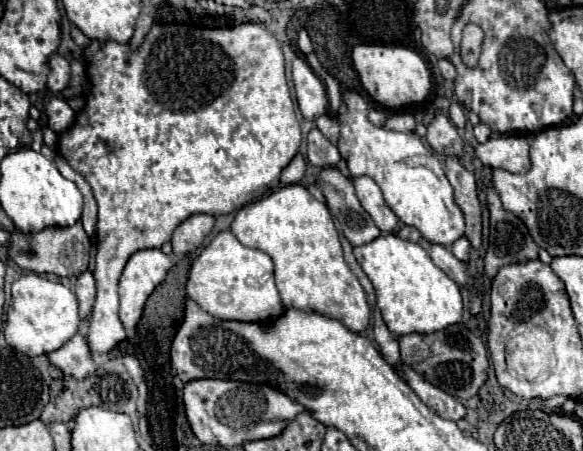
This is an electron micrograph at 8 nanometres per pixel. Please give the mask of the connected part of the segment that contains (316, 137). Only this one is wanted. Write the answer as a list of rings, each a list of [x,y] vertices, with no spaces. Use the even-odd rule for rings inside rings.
[[[311,128],[307,136],[307,160],[313,166],[337,166],[339,162],[339,150],[333,146],[321,132],[319,128]]]

